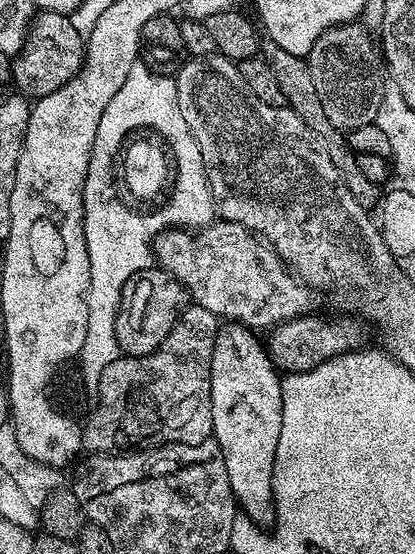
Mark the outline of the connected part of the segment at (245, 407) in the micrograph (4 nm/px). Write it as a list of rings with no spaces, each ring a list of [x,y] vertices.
[[[237,323],[223,324],[218,330],[210,372],[212,440],[224,455],[228,483],[239,510],[256,524],[270,527],[274,523],[272,475],[276,443],[280,443],[282,377],[258,337],[255,330]]]

